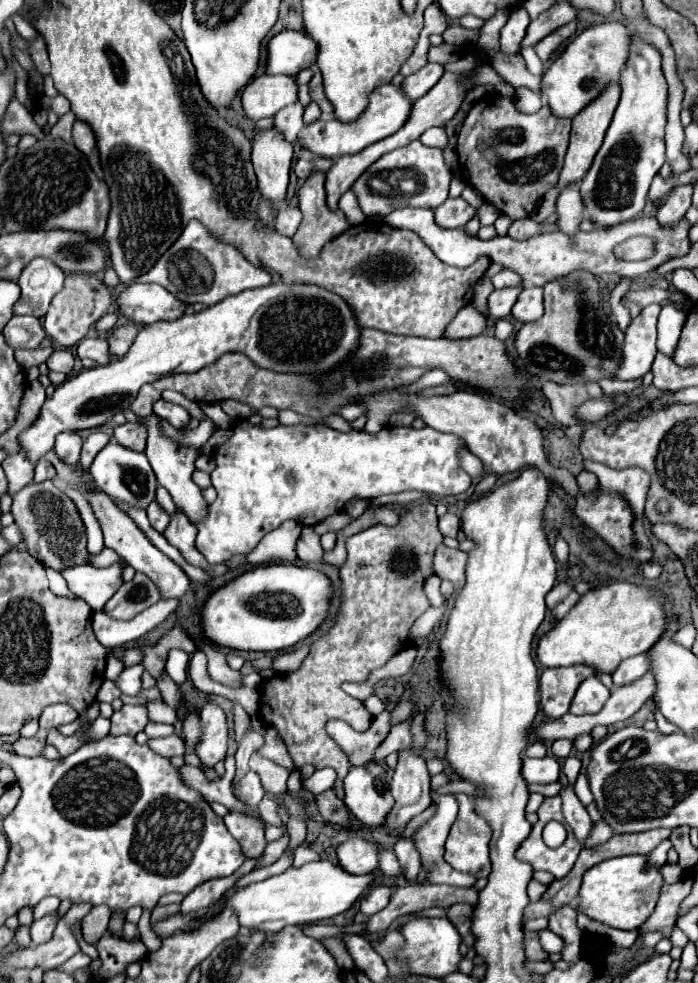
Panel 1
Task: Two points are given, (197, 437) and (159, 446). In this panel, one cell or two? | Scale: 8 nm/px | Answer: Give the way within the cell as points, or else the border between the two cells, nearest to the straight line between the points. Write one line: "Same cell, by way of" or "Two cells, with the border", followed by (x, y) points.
Two cells, with the border (161, 418), (158, 428), (163, 436), (168, 437), (169, 440), (172, 440), (180, 447), (199, 448)

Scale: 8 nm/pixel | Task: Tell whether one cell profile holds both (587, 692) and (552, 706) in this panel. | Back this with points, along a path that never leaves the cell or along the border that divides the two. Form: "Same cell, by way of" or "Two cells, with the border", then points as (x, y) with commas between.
Two cells, with the border (569, 712), (573, 696), (576, 694), (578, 687), (582, 684), (582, 681), (585, 681), (586, 679), (588, 679), (588, 677), (598, 676)

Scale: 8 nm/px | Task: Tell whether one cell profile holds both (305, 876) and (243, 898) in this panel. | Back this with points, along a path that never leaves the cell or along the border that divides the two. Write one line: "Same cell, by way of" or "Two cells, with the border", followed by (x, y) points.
Same cell, by way of (271, 899)

